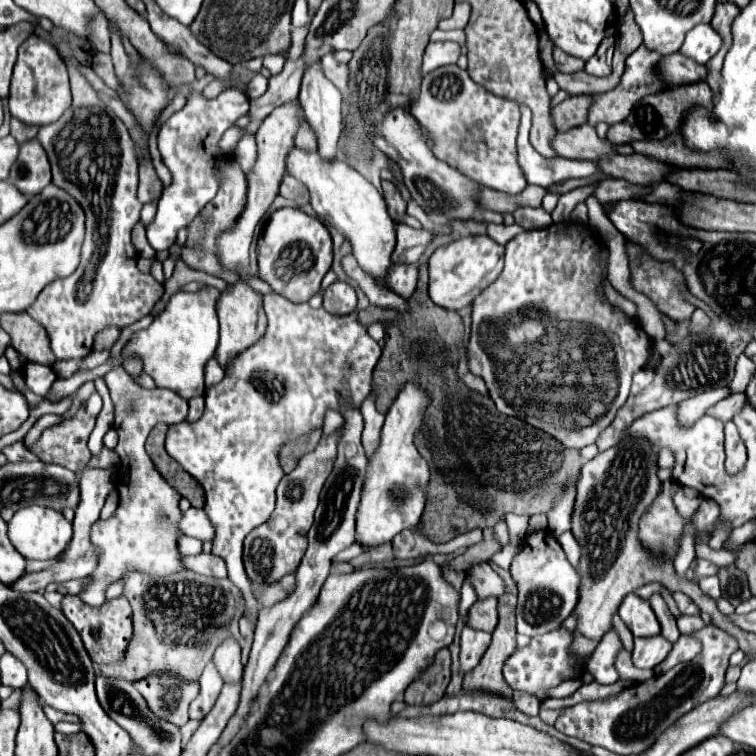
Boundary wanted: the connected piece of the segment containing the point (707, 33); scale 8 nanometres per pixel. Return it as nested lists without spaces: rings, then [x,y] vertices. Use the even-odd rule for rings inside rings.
[[[696,25],[680,49],[682,55],[694,59],[696,63],[708,63],[720,49],[722,37],[712,29],[712,25]]]

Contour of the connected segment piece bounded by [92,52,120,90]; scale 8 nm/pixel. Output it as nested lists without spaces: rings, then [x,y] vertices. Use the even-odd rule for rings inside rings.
[[[102,52],[96,53],[93,56],[92,68],[108,87],[114,90],[120,88],[120,83],[116,78],[110,54]]]

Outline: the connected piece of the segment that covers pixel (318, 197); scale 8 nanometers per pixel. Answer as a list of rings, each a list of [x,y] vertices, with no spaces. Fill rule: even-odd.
[[[296,147],[288,153],[288,173],[308,187],[310,205],[316,211],[316,217],[342,233],[350,241],[358,265],[372,275],[376,283],[384,283],[392,265],[390,257],[396,245],[396,229],[380,191],[346,161],[324,161],[318,153],[304,153]]]

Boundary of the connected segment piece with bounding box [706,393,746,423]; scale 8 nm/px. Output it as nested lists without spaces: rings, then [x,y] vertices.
[[[744,393],[730,395],[730,397],[726,397],[726,399],[718,401],[716,405],[712,405],[712,407],[706,411],[706,415],[712,415],[712,417],[720,419],[722,423],[726,423],[726,421],[730,421],[730,419],[734,417],[734,413],[738,413],[738,411],[742,409],[744,399],[746,399],[746,395],[744,395]]]

